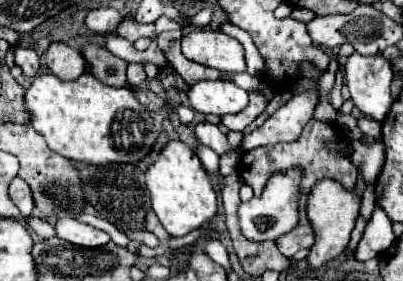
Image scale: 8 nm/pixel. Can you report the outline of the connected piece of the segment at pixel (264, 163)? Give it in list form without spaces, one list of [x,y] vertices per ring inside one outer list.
[[[312,118],[297,140],[285,142],[285,144],[273,144],[273,146],[259,146],[259,148],[245,152],[245,156],[241,156],[240,177],[243,178],[242,181],[253,188],[255,196],[259,196],[263,192],[263,186],[265,186],[265,180],[269,178],[269,174],[273,174],[275,170],[287,170],[287,168],[299,164],[305,168],[305,180],[301,182],[301,192],[305,198],[311,194],[313,186],[325,178],[337,180],[347,190],[353,188],[353,182],[357,178],[355,164],[345,154],[327,150],[327,142],[335,140],[339,136],[337,130],[339,130],[337,124],[321,122]]]

